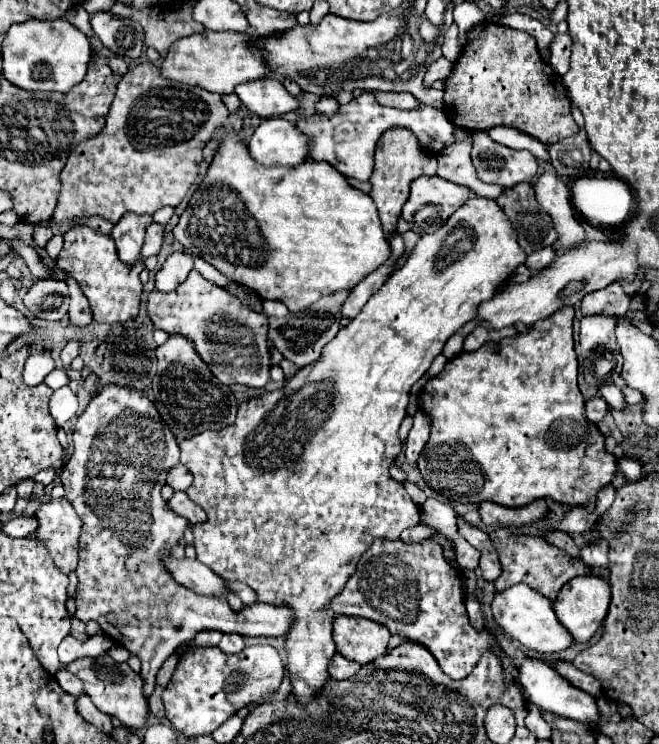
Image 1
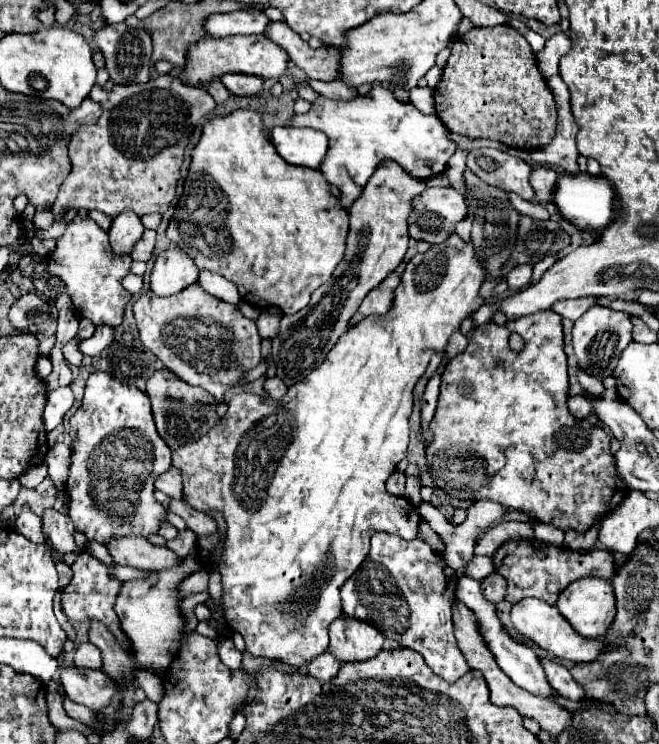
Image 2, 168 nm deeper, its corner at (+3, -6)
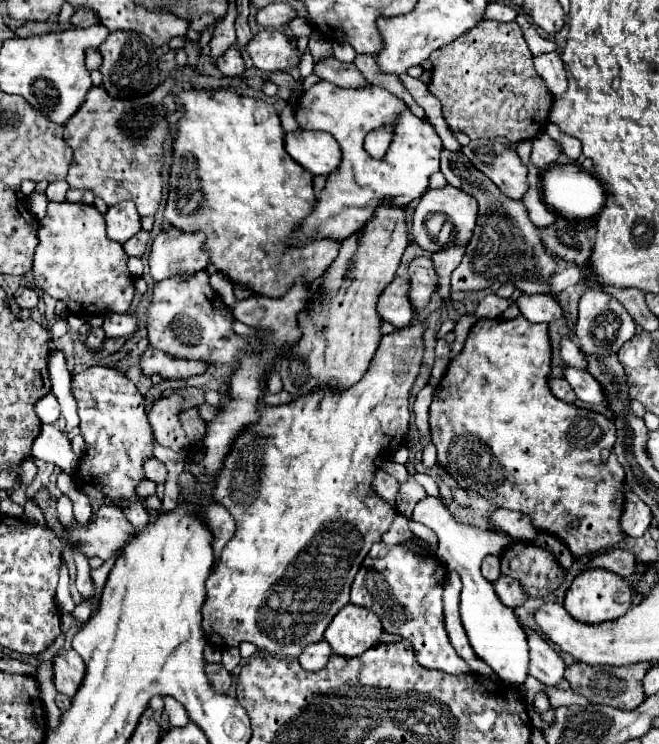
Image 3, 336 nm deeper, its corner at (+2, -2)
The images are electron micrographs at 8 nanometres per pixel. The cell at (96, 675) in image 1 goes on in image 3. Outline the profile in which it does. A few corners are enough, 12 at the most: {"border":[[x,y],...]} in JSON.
{"border":[[73,649],[53,661],[57,691],[75,697],[87,667]]}

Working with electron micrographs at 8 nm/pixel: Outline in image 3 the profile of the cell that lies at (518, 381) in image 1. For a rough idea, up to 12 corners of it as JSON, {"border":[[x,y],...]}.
{"border":[[479,319],[429,407],[459,487],[613,547],[615,425],[559,401],[547,323]]}

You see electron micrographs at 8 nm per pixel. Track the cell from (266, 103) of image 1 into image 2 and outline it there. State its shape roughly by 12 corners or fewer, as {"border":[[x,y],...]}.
{"border":[[226,73],[222,83],[232,95],[256,95],[262,79]]}

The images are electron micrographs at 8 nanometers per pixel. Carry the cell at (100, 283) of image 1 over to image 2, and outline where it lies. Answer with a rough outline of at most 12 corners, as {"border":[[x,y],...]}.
{"border":[[76,215],[38,295],[56,299],[64,283],[80,317],[118,327],[130,293],[122,279],[132,259],[114,255],[108,233]]}

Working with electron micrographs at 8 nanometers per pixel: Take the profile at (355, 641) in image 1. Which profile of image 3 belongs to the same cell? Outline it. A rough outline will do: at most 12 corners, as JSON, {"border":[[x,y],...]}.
{"border":[[357,605],[343,607],[325,641],[355,657],[379,643],[381,621]]}

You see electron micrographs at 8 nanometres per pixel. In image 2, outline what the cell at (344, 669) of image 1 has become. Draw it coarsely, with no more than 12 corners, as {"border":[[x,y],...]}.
{"border":[[322,653],[308,663],[308,675],[330,681],[340,661]]}

